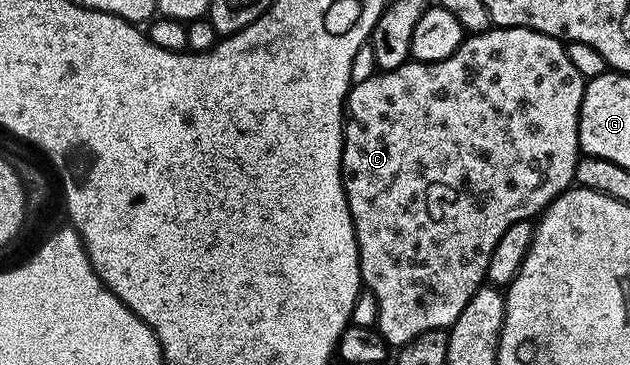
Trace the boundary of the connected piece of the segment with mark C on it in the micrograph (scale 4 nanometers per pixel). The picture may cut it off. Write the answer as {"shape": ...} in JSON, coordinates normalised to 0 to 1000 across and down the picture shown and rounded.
{"shape":[[[781,71],[770,88],[743,96],[735,118],[730,121],[729,134],[719,148],[713,148],[713,159],[706,159],[700,170],[681,170],[676,175],[667,164],[651,162],[646,173],[630,181],[630,192],[622,197],[597,195],[594,205],[579,214],[571,230],[562,233],[557,249],[552,252],[548,288],[548,348],[544,353],[544,518],[551,534],[554,586],[560,597],[563,649],[567,652],[570,764],[575,786],[581,797],[589,800],[592,816],[597,819],[595,888],[598,890],[598,907],[608,918],[610,937],[622,956],[641,953],[644,942],[656,937],[656,926],[662,926],[676,910],[714,904],[725,882],[725,871],[732,871],[732,849],[738,849],[744,816],[751,816],[751,805],[771,770],[776,707],[783,696],[783,674],[789,674],[789,663],[795,663],[795,641],[802,641],[802,630],[808,630],[808,619],[814,619],[821,608],[854,595],[892,526],[898,526],[902,515],[913,504],[913,458],[922,425],[919,400],[919,304],[925,277],[927,238],[925,208],[916,203],[916,189],[910,184],[910,170],[903,170],[903,148],[895,112],[878,104],[871,93],[859,93],[852,82],[840,82],[838,77],[787,77]]]}

